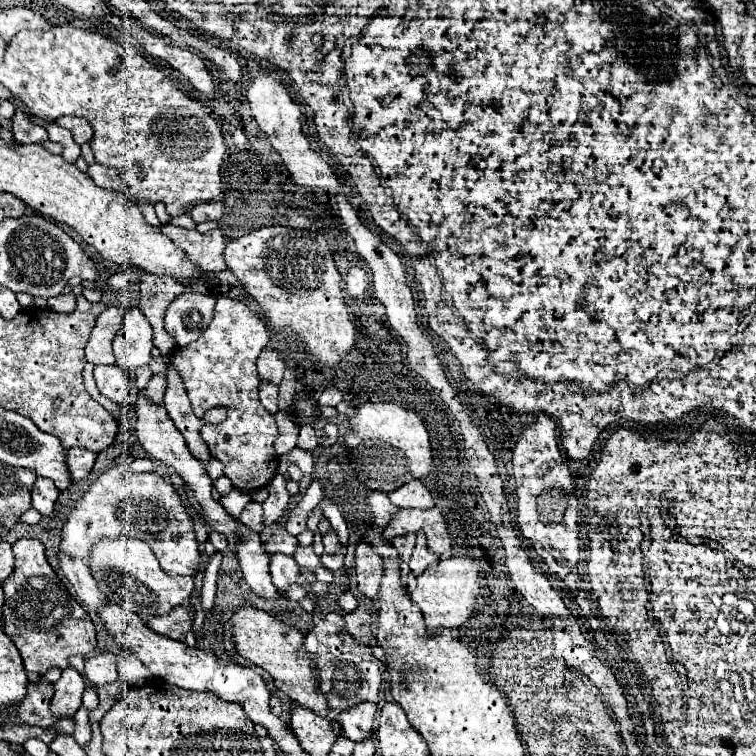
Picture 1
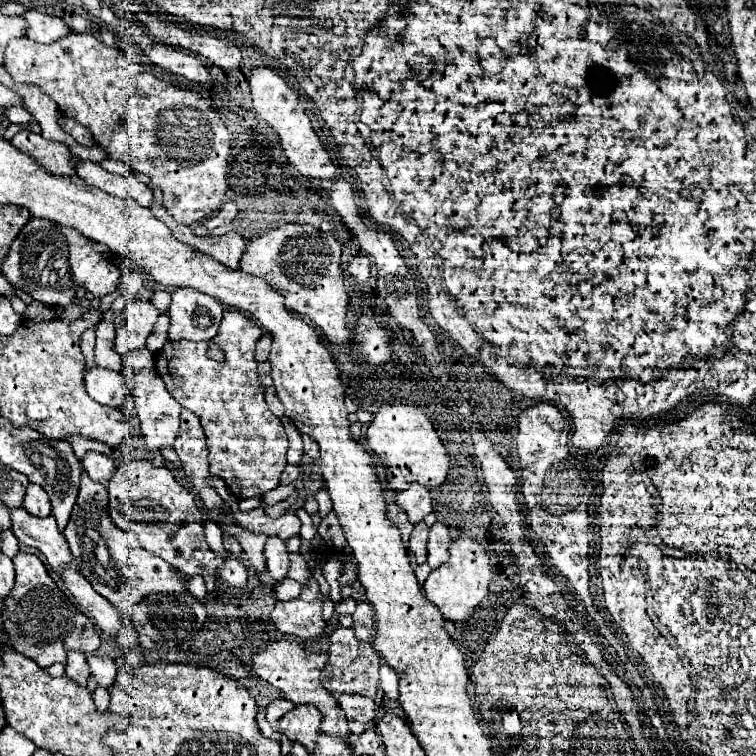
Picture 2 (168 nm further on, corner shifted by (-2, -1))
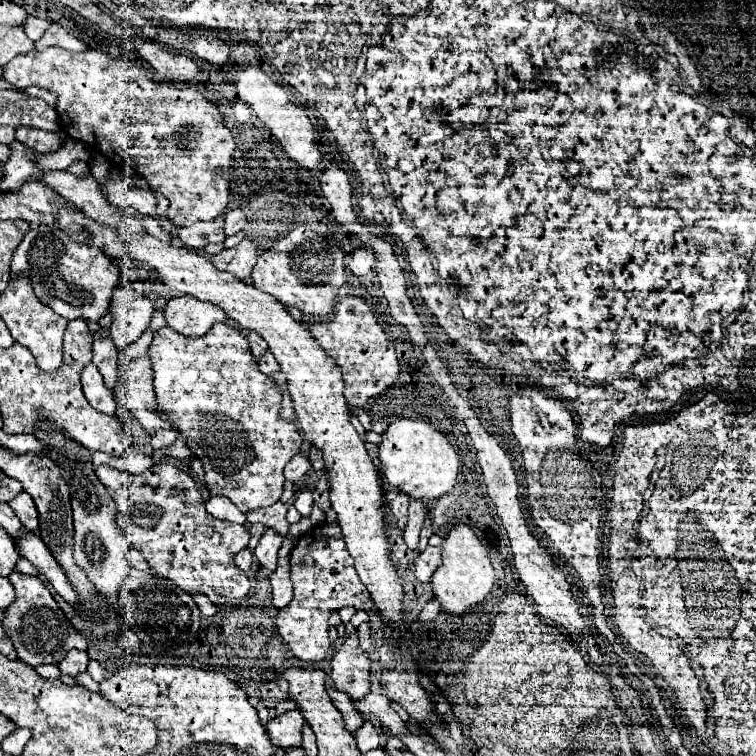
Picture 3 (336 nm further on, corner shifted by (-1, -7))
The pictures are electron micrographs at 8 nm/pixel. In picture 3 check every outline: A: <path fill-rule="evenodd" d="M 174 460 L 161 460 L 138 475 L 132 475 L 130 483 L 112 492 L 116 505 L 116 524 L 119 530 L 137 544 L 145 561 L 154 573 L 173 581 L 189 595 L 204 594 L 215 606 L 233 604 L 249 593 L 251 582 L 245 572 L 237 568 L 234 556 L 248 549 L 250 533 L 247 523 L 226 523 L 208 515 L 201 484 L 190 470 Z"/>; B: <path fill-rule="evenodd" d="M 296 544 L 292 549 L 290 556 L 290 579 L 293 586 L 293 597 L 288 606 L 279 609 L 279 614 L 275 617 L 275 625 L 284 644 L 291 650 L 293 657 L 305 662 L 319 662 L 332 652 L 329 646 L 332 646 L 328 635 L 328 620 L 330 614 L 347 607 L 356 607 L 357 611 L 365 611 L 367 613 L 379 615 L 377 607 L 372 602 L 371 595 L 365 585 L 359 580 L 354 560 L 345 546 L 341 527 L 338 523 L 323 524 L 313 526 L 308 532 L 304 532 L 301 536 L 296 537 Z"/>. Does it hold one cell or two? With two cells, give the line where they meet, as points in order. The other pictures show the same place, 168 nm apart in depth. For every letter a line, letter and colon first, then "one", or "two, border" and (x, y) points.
A: one
B: one

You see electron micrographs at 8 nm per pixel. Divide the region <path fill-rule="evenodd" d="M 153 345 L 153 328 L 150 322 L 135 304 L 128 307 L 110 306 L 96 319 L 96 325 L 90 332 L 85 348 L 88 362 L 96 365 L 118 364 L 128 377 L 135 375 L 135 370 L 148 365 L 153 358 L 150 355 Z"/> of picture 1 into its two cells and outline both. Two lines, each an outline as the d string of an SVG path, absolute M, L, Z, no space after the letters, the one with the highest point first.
M135 304L125 310L122 327L113 340L113 352L119 368L128 377L135 370L148 365L153 358L150 355L153 345L153 328L150 322Z
M110 306L96 319L96 325L90 332L89 341L85 348L88 362L96 365L117 364L113 352L113 340L121 329L125 316L124 307Z

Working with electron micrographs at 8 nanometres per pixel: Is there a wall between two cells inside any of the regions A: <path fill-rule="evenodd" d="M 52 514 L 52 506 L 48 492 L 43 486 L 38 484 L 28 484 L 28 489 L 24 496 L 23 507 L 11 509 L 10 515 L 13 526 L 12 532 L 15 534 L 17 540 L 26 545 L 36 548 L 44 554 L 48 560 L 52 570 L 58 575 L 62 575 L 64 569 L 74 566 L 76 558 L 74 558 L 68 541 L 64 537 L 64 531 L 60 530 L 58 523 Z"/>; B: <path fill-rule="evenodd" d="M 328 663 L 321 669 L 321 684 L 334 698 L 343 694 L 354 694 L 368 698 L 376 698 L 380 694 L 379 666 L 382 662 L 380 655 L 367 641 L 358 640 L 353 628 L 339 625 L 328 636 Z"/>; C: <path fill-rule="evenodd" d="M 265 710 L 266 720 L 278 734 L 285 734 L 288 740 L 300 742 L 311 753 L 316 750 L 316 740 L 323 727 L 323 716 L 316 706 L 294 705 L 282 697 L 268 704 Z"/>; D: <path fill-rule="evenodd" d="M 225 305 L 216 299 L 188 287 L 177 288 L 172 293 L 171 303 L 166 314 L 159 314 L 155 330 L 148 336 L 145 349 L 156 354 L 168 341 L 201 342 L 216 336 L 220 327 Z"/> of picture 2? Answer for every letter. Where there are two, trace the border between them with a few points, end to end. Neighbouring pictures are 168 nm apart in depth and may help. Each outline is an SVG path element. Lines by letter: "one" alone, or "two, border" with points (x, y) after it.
A: two, border (23, 506), (28, 512), (39, 517), (50, 515)
B: one
C: two, border (294, 707), (278, 721), (277, 730)
D: two, border (167, 312), (169, 318), (169, 340)

